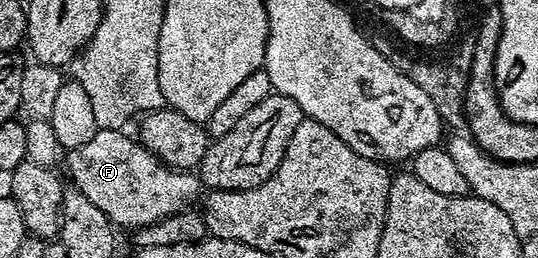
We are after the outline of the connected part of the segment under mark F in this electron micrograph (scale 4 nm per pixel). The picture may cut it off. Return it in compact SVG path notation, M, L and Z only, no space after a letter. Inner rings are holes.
M99 128L90 141L84 142L84 146L73 149L73 187L77 192L88 197L95 206L100 206L100 210L104 210L111 225L119 229L120 227L130 228L129 230L147 228L148 225L160 222L169 216L175 216L178 212L187 211L193 205L190 203L194 199L194 203L199 199L199 177L193 171L169 168L166 164L161 164L133 135L130 137L125 136L126 134L125 131L117 128Z

